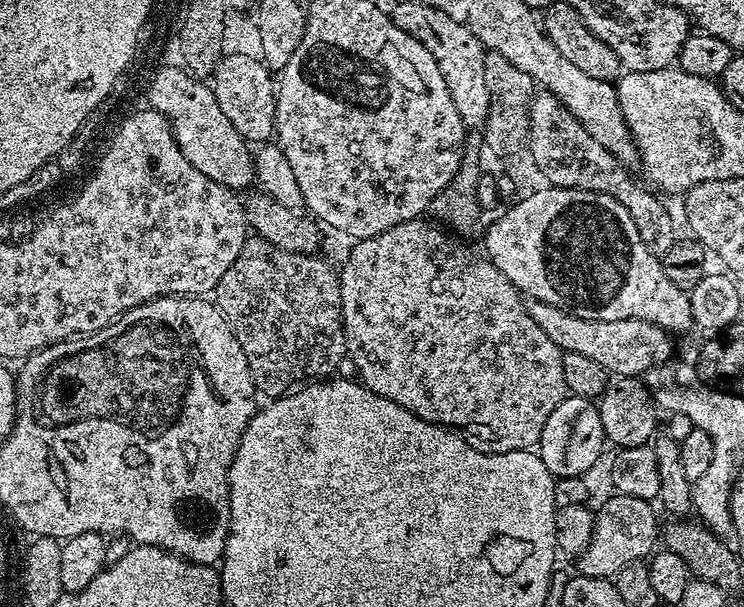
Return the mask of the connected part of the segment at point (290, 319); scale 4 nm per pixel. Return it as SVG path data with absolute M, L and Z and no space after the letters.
M249 238L244 241L242 250L238 250L238 258L234 258L230 270L222 274L214 293L214 303L220 313L226 318L230 330L234 330L234 338L238 338L238 346L242 346L242 354L246 354L246 362L250 366L252 381L257 393L264 398L283 396L303 385L305 382L316 382L321 378L328 378L340 363L345 363L346 349L344 347L344 324L340 321L340 278L335 267L331 268L324 260L319 260L319 255L306 252L291 252L276 248L259 238Z

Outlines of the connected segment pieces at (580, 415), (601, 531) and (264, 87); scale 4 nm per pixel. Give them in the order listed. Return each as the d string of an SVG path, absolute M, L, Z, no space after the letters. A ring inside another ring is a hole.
M569 394L562 402L558 402L558 406L554 406L554 414L546 418L538 454L542 462L546 462L546 470L550 470L557 478L584 476L599 462L603 448L606 448L606 441L599 407L593 401Z
M612 494L601 508L595 509L594 534L586 550L575 557L575 571L581 576L606 580L615 577L616 573L621 572L626 566L651 557L657 547L655 544L658 544L657 509L652 507L649 501L642 498Z
M245 54L223 55L213 69L210 87L222 114L230 118L230 126L238 130L243 140L268 142L276 130L276 89L273 73L261 59L248 58Z

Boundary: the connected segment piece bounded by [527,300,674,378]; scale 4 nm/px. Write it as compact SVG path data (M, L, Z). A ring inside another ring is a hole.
M528 300L528 313L534 322L546 333L546 338L554 342L561 352L573 352L583 354L593 362L598 362L613 377L634 376L643 377L656 364L665 364L673 359L673 337L666 330L662 330L653 324L647 324L634 318L626 318L618 322L602 322L590 318L578 318L572 316L566 310L558 306L550 306L546 302Z

